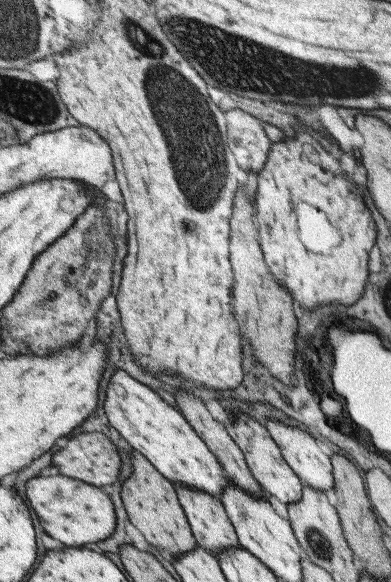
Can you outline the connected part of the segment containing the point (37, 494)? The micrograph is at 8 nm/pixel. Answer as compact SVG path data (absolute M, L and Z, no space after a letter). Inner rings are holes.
M64 475L38 477L28 483L28 499L48 535L66 543L68 547L98 543L112 537L116 531L116 511L112 499L100 487L88 485L84 481L76 481Z

